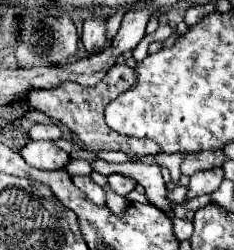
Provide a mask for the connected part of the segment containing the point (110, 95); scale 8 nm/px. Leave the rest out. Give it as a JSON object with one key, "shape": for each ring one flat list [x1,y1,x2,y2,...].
{"shape":[[125,63,115,64,106,73,105,77,100,83,92,87,81,87,77,83,65,83,57,89,51,89,51,91,41,91,41,89,35,89,29,93,29,99,27,103,45,113,47,117,63,123,69,131,77,133,81,137,81,141,93,149,93,151,123,151,127,153,129,157,137,157,137,155,155,155,159,153,159,145,155,141,147,141,147,139,135,139,135,137,125,137,125,135,119,135,115,131,111,131,107,125,105,125,105,119,103,119,103,109,105,105,119,97,123,91,129,91,131,87,135,87,135,69,127,67]]}

